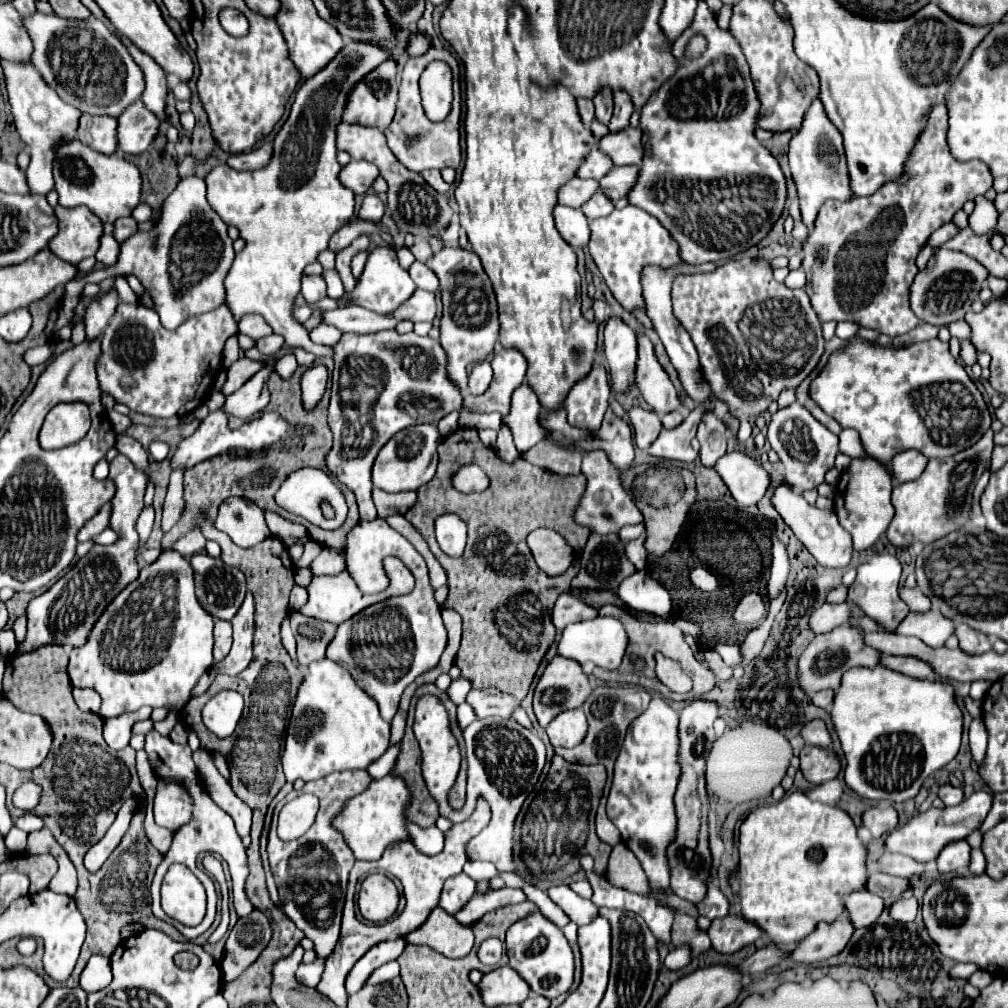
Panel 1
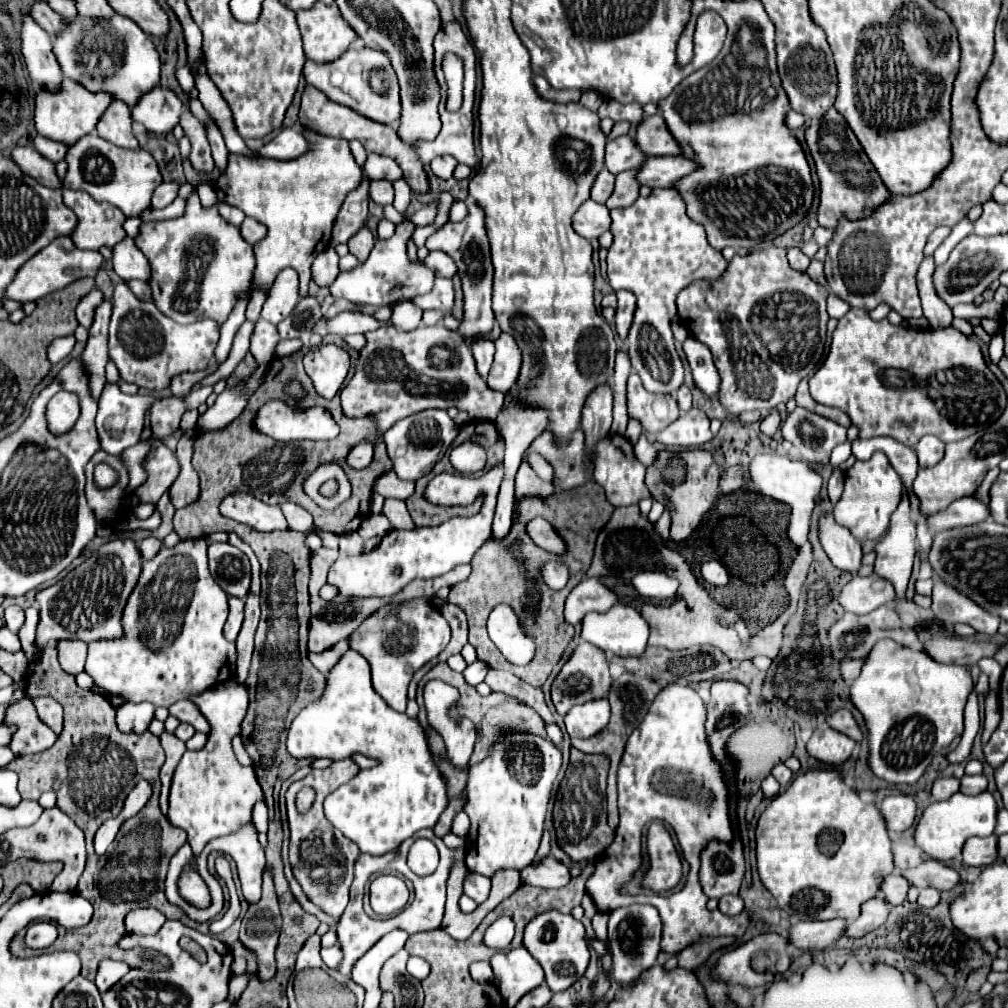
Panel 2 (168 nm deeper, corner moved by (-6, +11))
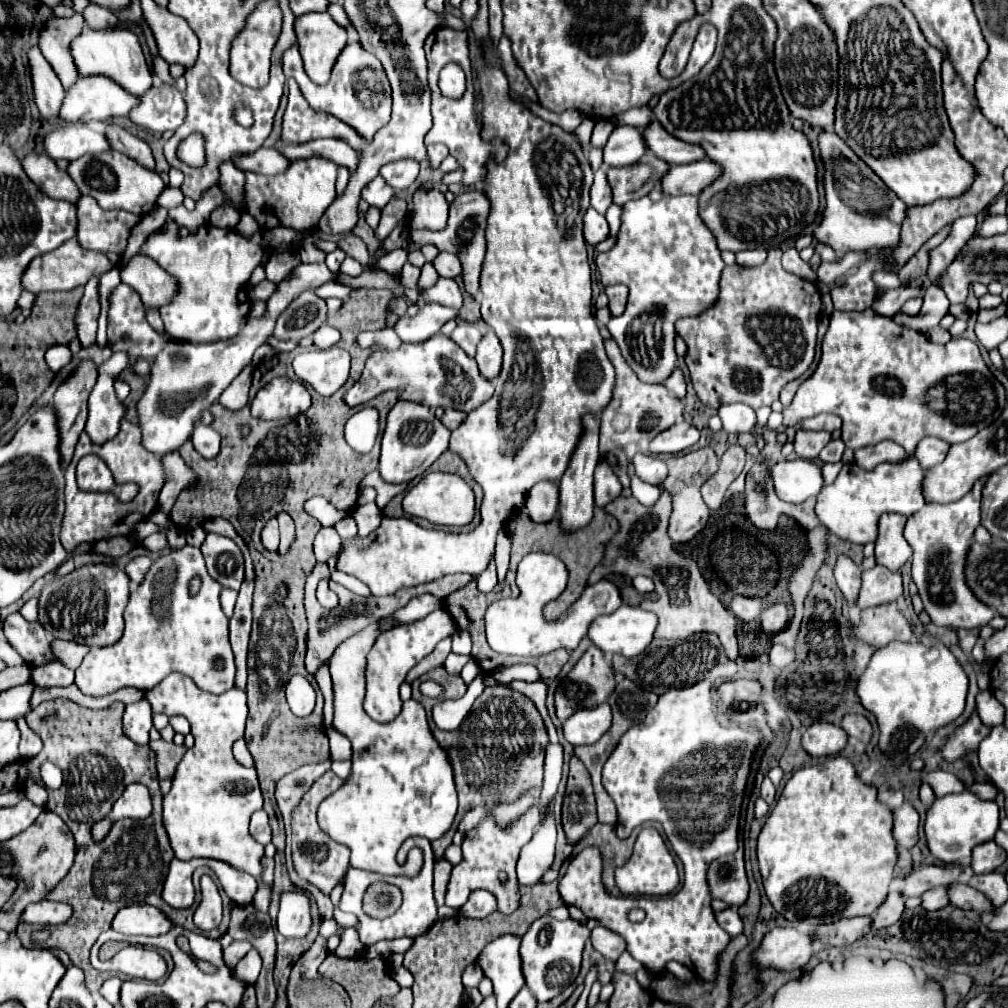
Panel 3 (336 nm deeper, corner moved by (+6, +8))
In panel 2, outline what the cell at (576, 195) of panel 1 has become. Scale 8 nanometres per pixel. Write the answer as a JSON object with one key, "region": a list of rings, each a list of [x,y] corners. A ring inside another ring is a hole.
{"region":[[[601,169],[599,175],[593,181],[591,199],[597,201],[597,203],[605,203],[607,197],[611,195],[611,191],[613,191],[613,183],[615,183],[615,175],[607,173],[607,169]]]}

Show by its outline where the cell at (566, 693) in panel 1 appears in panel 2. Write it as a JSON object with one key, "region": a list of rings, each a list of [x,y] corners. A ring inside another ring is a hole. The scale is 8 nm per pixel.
{"region":[[[581,641],[575,647],[573,655],[569,657],[569,661],[559,671],[559,675],[555,677],[555,681],[551,685],[551,699],[553,699],[553,705],[555,705],[557,713],[565,715],[577,703],[585,703],[585,701],[599,699],[599,697],[607,697],[609,687],[611,687],[611,677],[609,677],[609,667],[607,667],[605,653],[601,649],[597,649],[597,647],[593,647],[591,643]]]}

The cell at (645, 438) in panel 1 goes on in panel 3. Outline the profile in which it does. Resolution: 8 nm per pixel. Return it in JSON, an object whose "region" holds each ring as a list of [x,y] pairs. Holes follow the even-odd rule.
{"region":[[[607,338],[605,348],[607,348],[607,354],[609,354],[613,366],[615,366],[617,384],[615,384],[611,404],[601,414],[599,450],[601,452],[613,452],[617,448],[625,448],[627,444],[637,444],[643,438],[653,440],[659,432],[667,430],[669,426],[673,426],[677,422],[677,418],[685,410],[685,404],[677,396],[667,392],[667,388],[663,384],[645,384],[645,382],[641,382],[637,378],[637,374],[631,372],[631,368],[623,360],[615,338]]]}

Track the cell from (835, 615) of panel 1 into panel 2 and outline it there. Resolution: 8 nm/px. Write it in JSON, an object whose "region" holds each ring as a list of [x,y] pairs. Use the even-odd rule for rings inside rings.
{"region":[[[853,577],[839,593],[839,605],[845,611],[855,615],[867,615],[873,609],[891,603],[895,599],[895,591],[891,589],[889,581],[881,577]]]}

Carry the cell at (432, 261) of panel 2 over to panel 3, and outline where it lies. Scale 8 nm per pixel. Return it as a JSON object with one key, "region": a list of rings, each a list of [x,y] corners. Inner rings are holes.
{"region":[[[441,252],[435,260],[433,260],[437,272],[443,276],[443,278],[457,278],[463,268],[461,268],[461,260],[455,256],[455,254],[449,254],[449,252]]]}

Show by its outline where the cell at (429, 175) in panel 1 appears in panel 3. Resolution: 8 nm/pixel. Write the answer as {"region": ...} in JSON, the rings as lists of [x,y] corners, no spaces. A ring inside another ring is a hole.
{"region":[[[433,144],[433,146],[427,146],[427,154],[429,154],[429,164],[431,168],[439,168],[439,164],[443,162],[443,158],[449,154],[447,146],[443,144]]]}

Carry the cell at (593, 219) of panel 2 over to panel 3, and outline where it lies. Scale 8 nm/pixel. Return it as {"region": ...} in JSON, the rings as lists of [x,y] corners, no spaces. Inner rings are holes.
{"region":[[[593,208],[587,210],[585,214],[585,228],[583,228],[585,240],[591,246],[597,246],[599,242],[609,238],[609,224],[605,220],[605,216],[601,216],[599,212],[595,212]]]}

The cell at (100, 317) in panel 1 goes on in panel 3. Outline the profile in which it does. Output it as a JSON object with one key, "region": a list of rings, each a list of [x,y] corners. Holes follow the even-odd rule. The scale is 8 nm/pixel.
{"region":[[[81,360],[73,376],[67,378],[55,392],[53,410],[59,426],[61,466],[67,468],[73,456],[79,434],[87,420],[87,398],[97,382],[97,366],[91,360]]]}

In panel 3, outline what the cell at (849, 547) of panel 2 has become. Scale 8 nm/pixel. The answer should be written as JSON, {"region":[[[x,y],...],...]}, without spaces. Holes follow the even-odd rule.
{"region":[[[839,556],[837,564],[835,564],[835,580],[849,604],[849,610],[859,612],[859,608],[857,608],[857,598],[859,598],[859,588],[861,588],[859,566],[855,562],[851,562],[851,558]]]}

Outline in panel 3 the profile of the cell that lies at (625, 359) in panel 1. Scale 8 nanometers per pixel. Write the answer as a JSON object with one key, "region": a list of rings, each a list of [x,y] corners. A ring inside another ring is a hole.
{"region":[[[615,284],[615,286],[607,286],[607,296],[609,296],[609,310],[613,316],[623,314],[625,304],[627,304],[627,292],[629,288],[623,284]]]}

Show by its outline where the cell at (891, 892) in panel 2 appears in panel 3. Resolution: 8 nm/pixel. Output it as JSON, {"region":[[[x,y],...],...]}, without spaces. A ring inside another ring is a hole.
{"region":[[[923,866],[921,870],[913,870],[907,878],[905,878],[905,888],[903,888],[903,896],[921,896],[923,892],[935,888],[935,886],[949,886],[955,884],[959,880],[959,876],[963,874],[963,868],[943,868],[943,866]]]}

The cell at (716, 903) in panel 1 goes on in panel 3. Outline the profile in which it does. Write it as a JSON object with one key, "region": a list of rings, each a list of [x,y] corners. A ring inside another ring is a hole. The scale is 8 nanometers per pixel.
{"region":[[[735,908],[717,912],[717,922],[719,922],[719,926],[721,926],[731,938],[743,934],[743,920],[741,920],[741,916],[737,914]]]}

